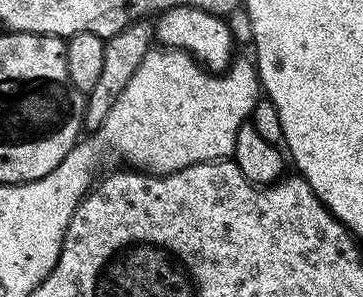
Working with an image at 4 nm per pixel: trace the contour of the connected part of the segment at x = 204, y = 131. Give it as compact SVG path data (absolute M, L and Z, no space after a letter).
M154 47L145 56L143 63L139 63L139 67L135 70L135 75L131 75L131 83L127 83L127 87L123 87L123 95L119 95L119 99L115 99L115 107L111 107L107 119L103 119L103 127L96 130L97 145L103 152L110 153L115 160L121 161L117 163L124 163L126 166L138 171L156 173L158 175L174 173L183 167L191 167L192 165L207 163L208 161L224 161L232 158L235 151L235 135L239 131L239 127L246 124L247 118L252 114L253 109L257 106L257 102L262 100L262 97L261 79L257 76L257 67L252 60L240 61L240 59L237 59L224 72L211 73L205 68L204 64L198 62L192 53L187 53L184 49Z

